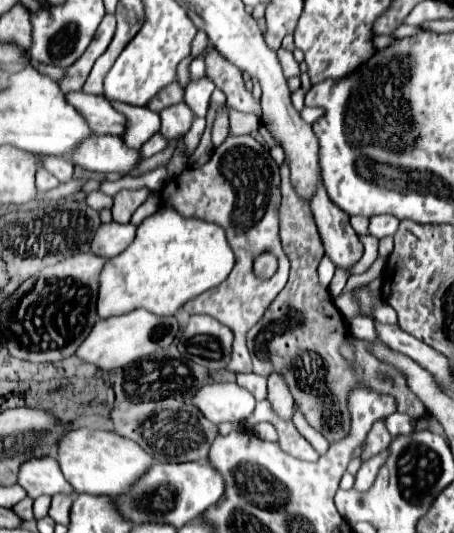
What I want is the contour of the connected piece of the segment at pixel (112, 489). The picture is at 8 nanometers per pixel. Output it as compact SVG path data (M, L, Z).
M73 428L59 442L57 462L67 482L77 492L117 496L117 494L129 492L129 488L135 486L137 480L145 476L145 470L149 470L149 466L153 466L155 460L151 454L141 450L141 446L137 446L133 440L127 440L115 432L93 430L93 428Z

